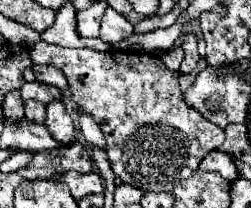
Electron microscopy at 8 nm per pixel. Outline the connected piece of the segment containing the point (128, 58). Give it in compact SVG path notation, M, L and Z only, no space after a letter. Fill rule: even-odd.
M37 41L31 47L31 59L39 65L55 65L65 73L75 105L99 123L105 137L106 155L111 169L127 185L143 191L173 191L173 187L179 181L191 177L191 173L199 167L199 161L207 153L217 149L219 143L223 143L225 139L221 127L207 121L203 115L199 115L199 111L191 109L183 101L179 89L179 73L167 71L157 55L143 51L115 51L113 55L109 51L99 53L91 49L65 49L45 41Z

